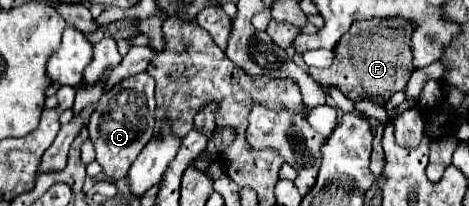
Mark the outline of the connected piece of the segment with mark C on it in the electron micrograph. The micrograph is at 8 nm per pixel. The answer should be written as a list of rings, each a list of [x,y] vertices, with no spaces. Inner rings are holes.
[[[147,72],[135,74],[121,84],[117,84],[111,92],[101,96],[97,110],[89,120],[89,140],[95,146],[95,160],[103,168],[107,180],[117,182],[127,176],[129,166],[143,150],[143,146],[151,140],[155,124],[155,86],[153,78]]]

